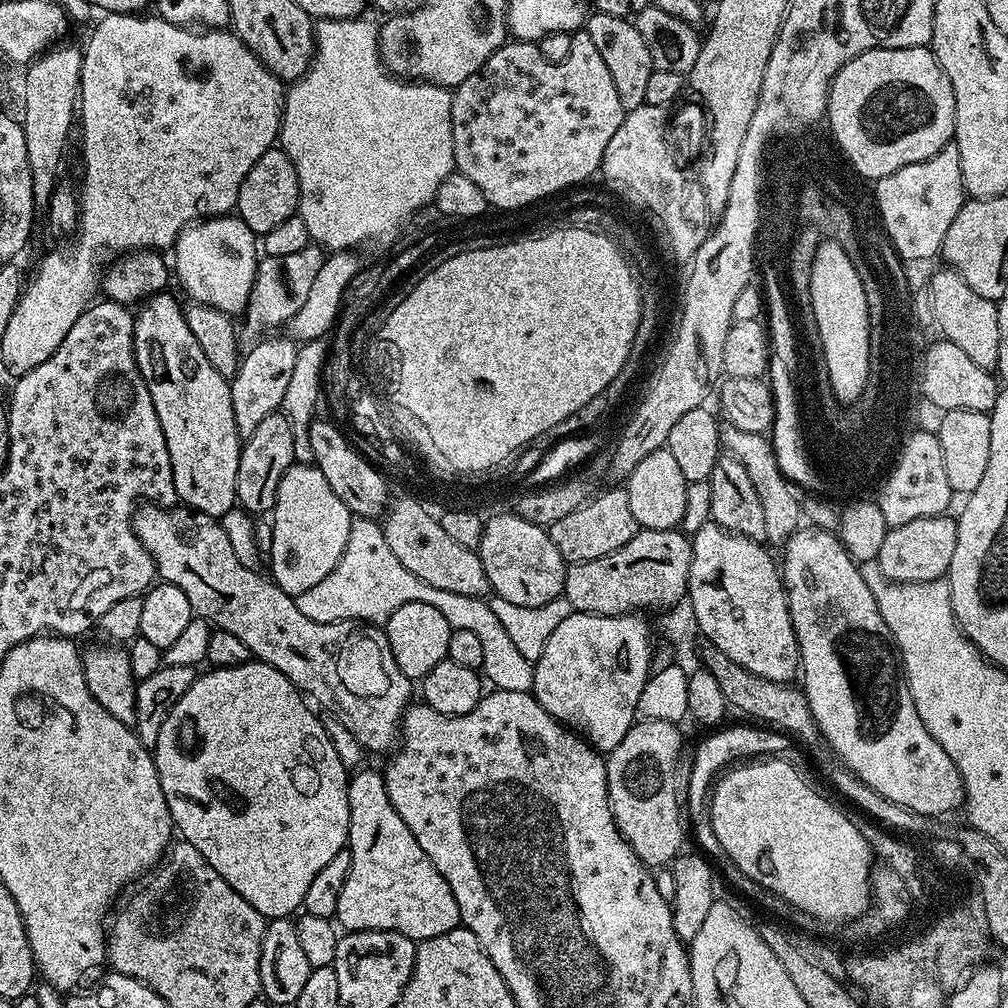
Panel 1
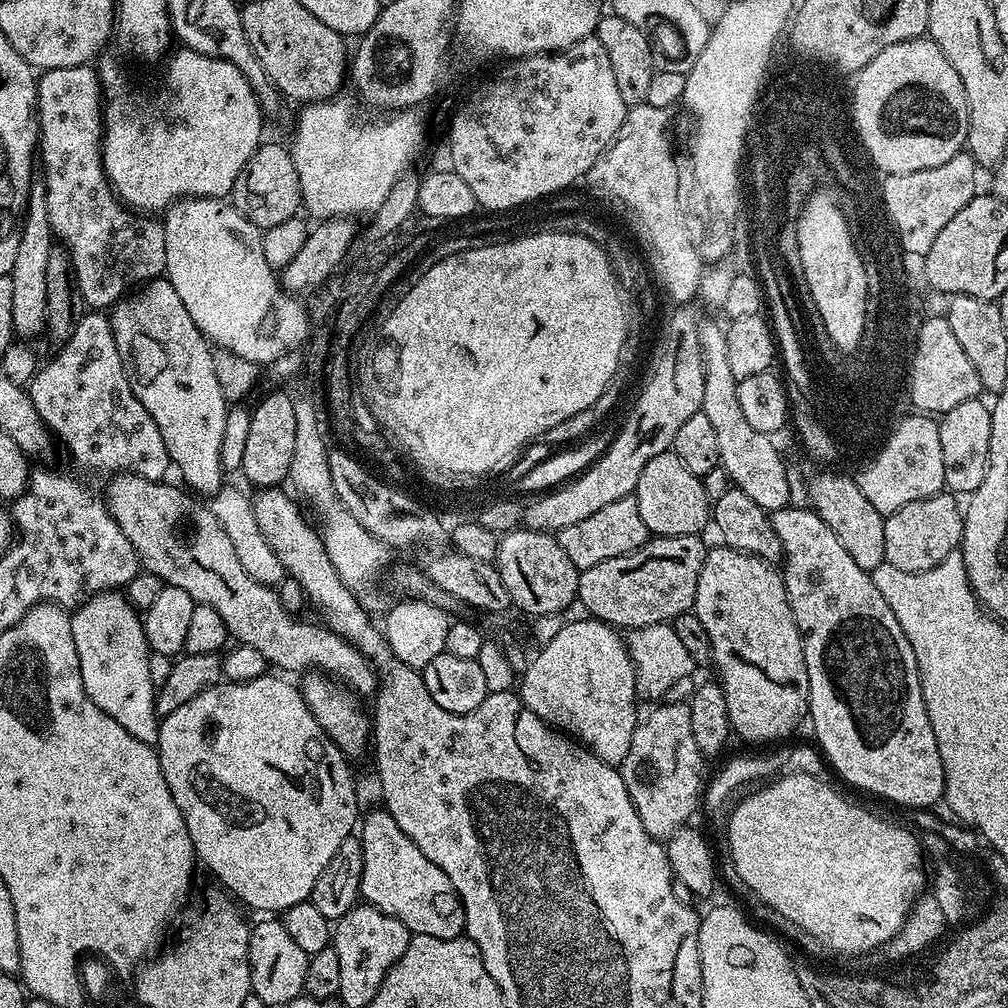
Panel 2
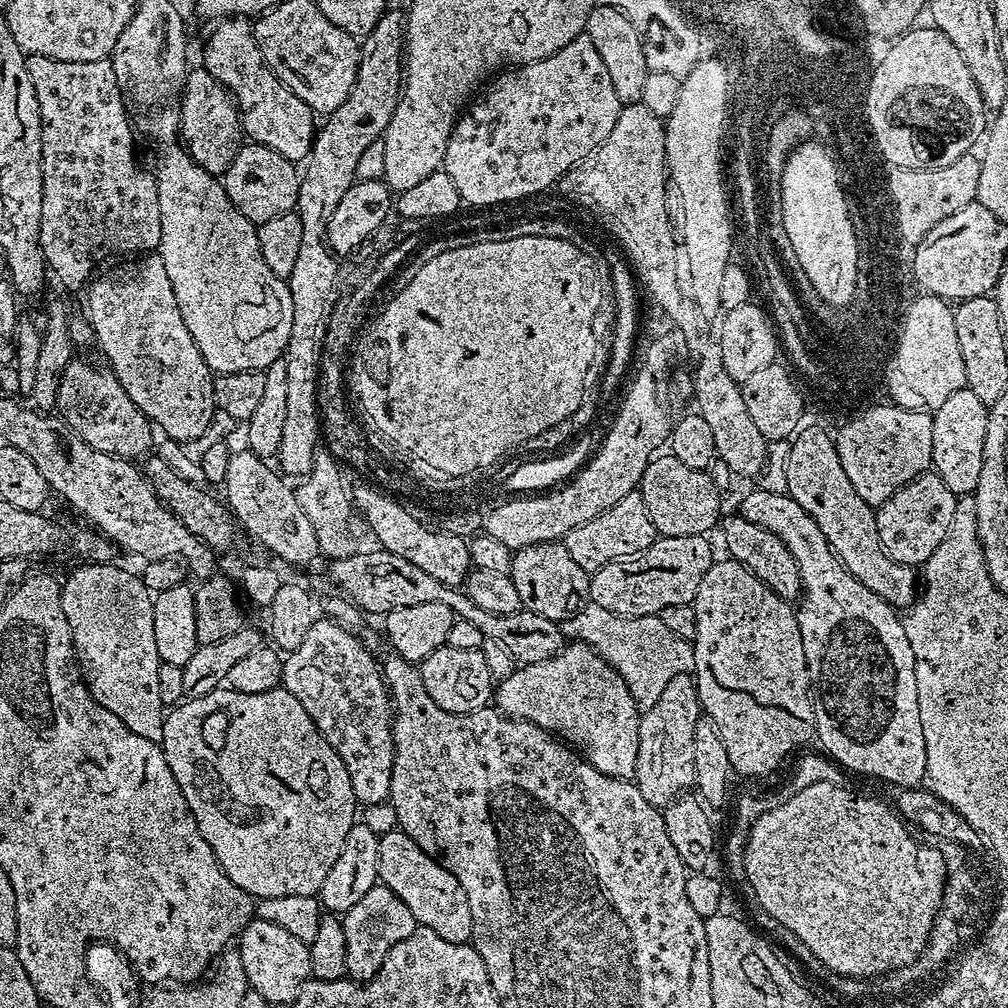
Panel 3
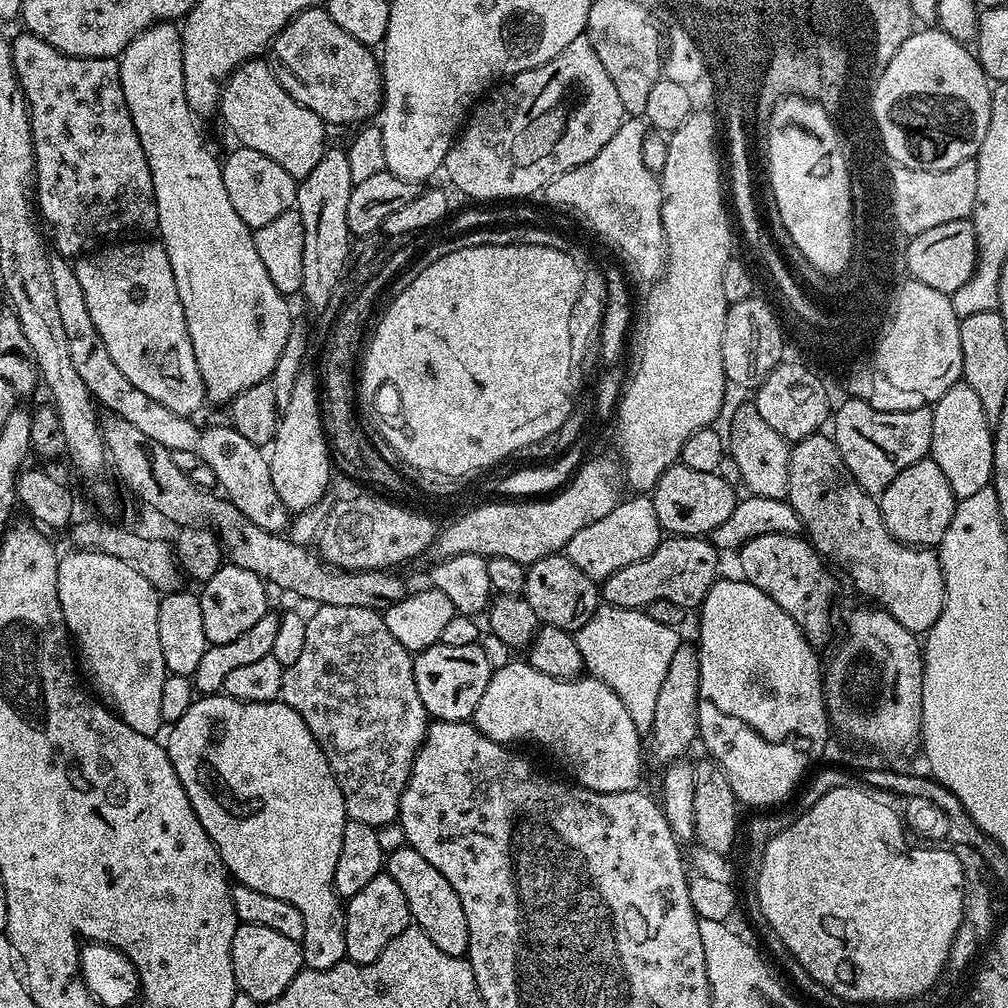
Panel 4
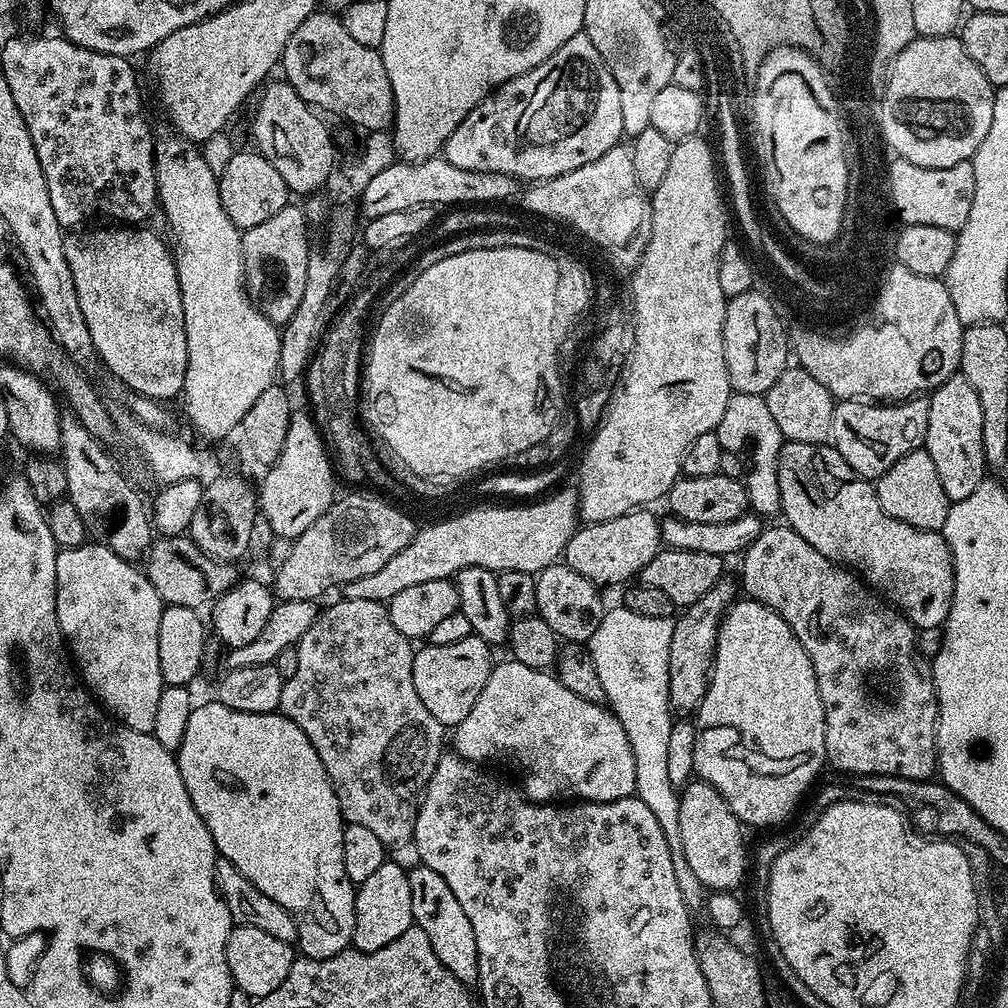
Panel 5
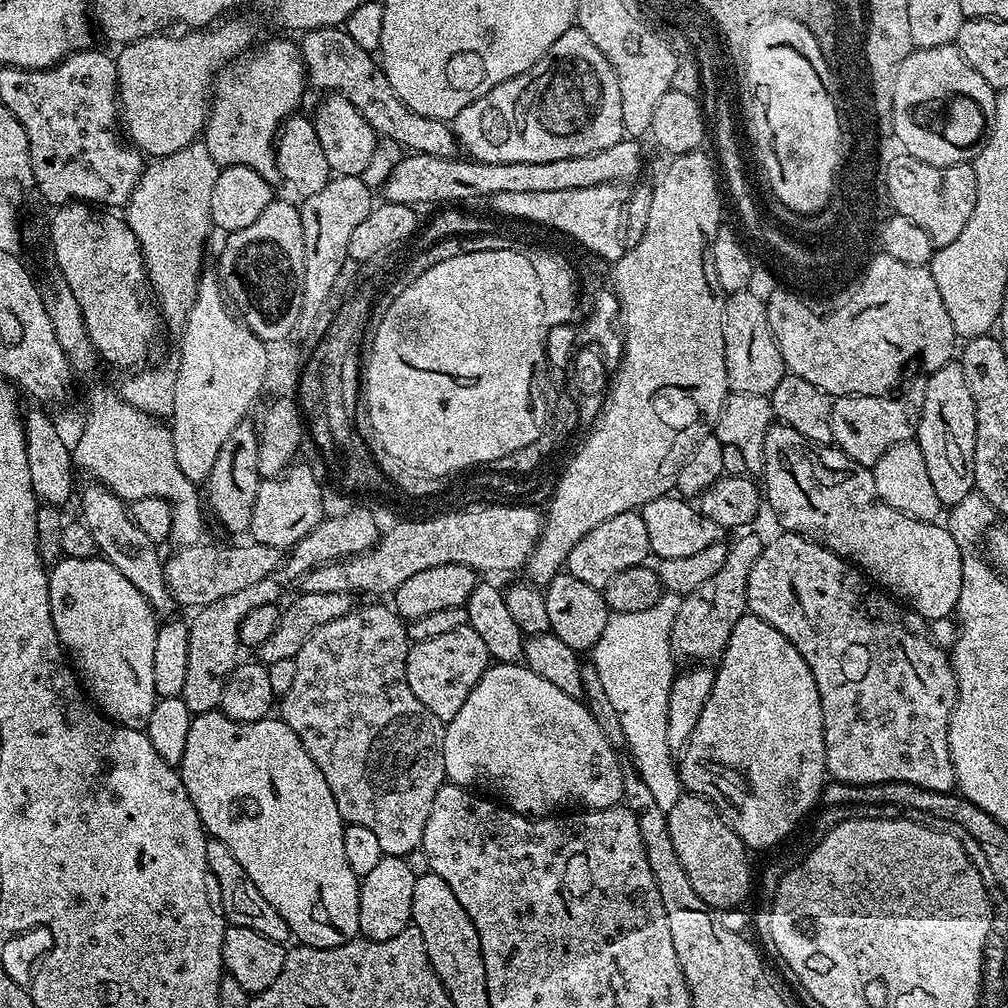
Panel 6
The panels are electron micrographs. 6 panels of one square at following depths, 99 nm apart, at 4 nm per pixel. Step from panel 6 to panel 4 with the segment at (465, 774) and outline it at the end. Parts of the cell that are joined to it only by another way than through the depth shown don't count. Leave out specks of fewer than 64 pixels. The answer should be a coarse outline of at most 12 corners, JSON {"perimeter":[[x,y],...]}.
{"perimeter":[[493,671],[474,723],[541,744],[595,792],[635,792],[640,740],[603,680]]}

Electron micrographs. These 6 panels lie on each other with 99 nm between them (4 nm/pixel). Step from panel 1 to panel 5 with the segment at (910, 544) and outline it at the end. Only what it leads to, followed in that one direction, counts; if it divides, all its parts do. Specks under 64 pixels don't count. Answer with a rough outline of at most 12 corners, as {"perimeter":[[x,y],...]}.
{"perimeter":[[926,450],[875,481],[890,518],[940,532],[950,503]]}

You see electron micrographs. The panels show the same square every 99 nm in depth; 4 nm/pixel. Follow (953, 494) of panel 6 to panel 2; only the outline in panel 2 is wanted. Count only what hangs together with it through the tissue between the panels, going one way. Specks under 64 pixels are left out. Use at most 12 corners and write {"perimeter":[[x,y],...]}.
{"perimeter":[[977,398],[938,420],[944,487],[986,478],[992,410]]}

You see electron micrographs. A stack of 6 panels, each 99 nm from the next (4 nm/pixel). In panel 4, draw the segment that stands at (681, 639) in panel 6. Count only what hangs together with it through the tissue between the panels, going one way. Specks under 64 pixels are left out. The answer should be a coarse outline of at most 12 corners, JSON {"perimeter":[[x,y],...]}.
{"perimeter":[[674,650],[650,739],[663,762],[698,740],[700,654]]}

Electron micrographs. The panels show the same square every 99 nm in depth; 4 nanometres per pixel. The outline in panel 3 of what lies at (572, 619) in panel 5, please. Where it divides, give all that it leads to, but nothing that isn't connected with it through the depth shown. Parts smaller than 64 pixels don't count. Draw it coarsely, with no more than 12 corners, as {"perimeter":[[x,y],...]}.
{"perimeter":[[559,547],[523,553],[525,613],[558,625],[589,603],[593,577]]}

